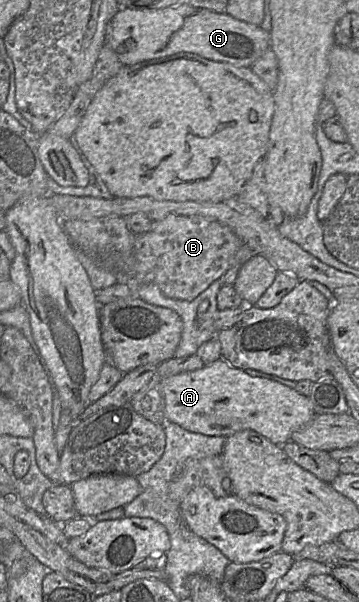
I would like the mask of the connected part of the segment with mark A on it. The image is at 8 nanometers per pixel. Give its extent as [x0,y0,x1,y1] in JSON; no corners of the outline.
[161,359,316,445]

